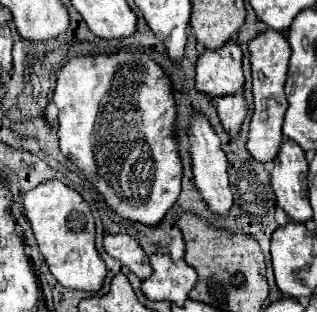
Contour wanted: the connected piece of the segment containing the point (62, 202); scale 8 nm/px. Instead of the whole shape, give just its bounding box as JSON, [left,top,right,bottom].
[24,180,106,292]

